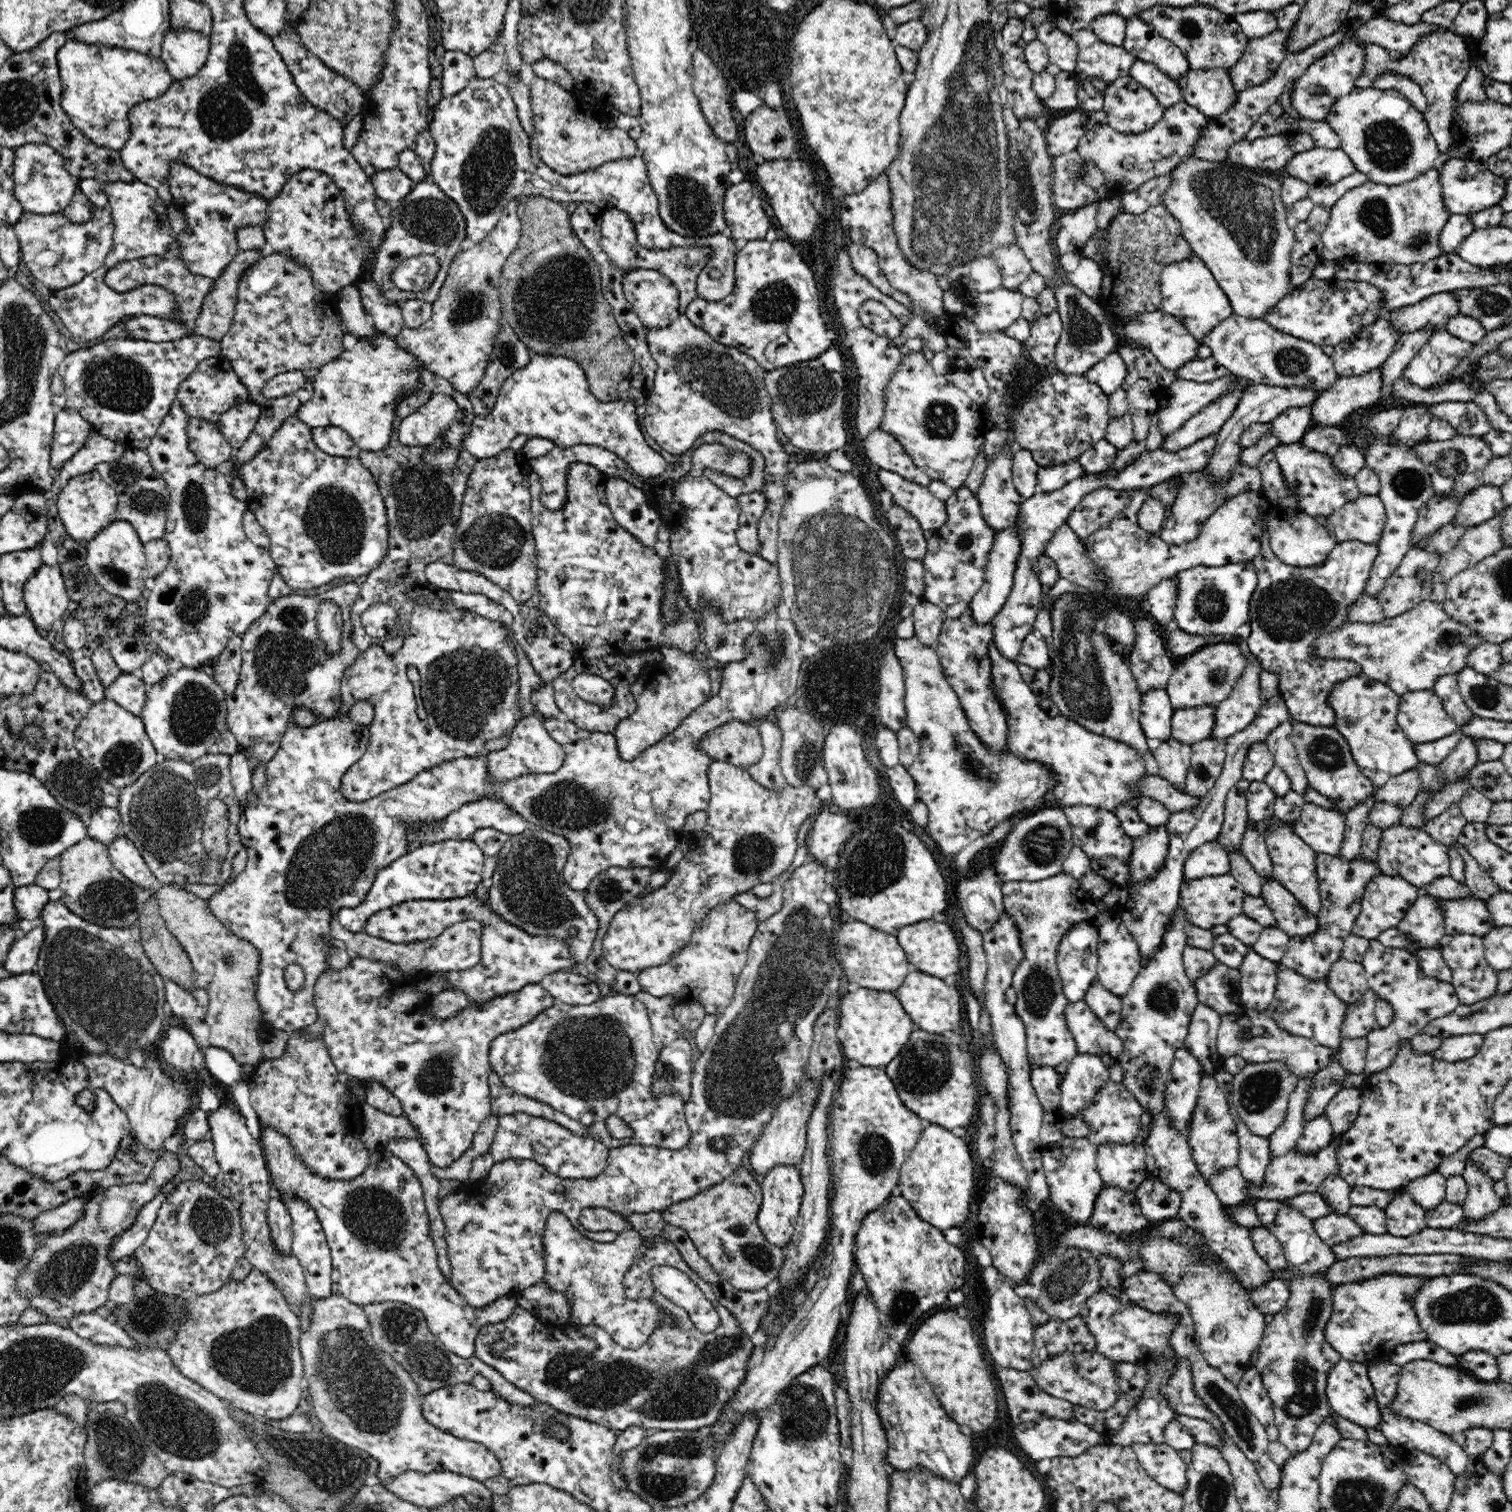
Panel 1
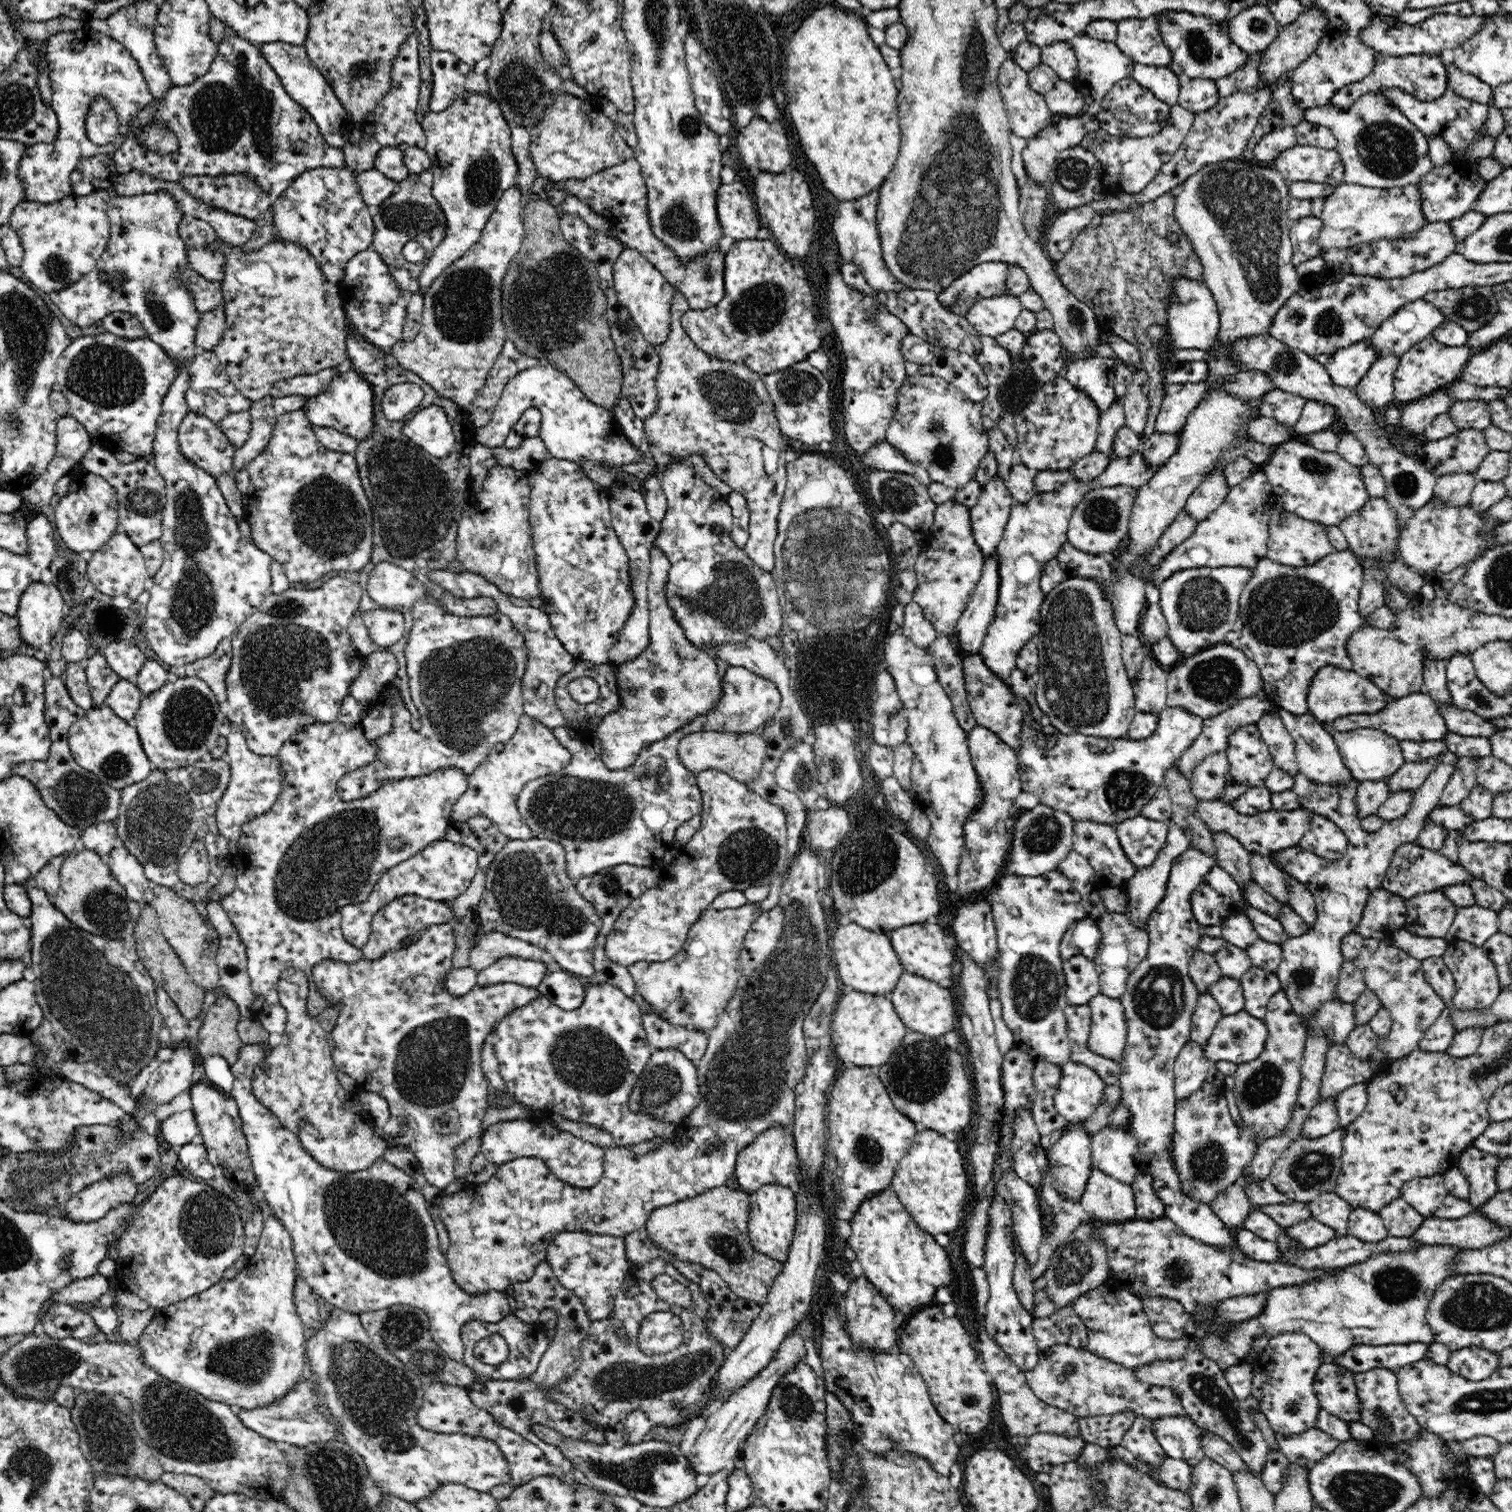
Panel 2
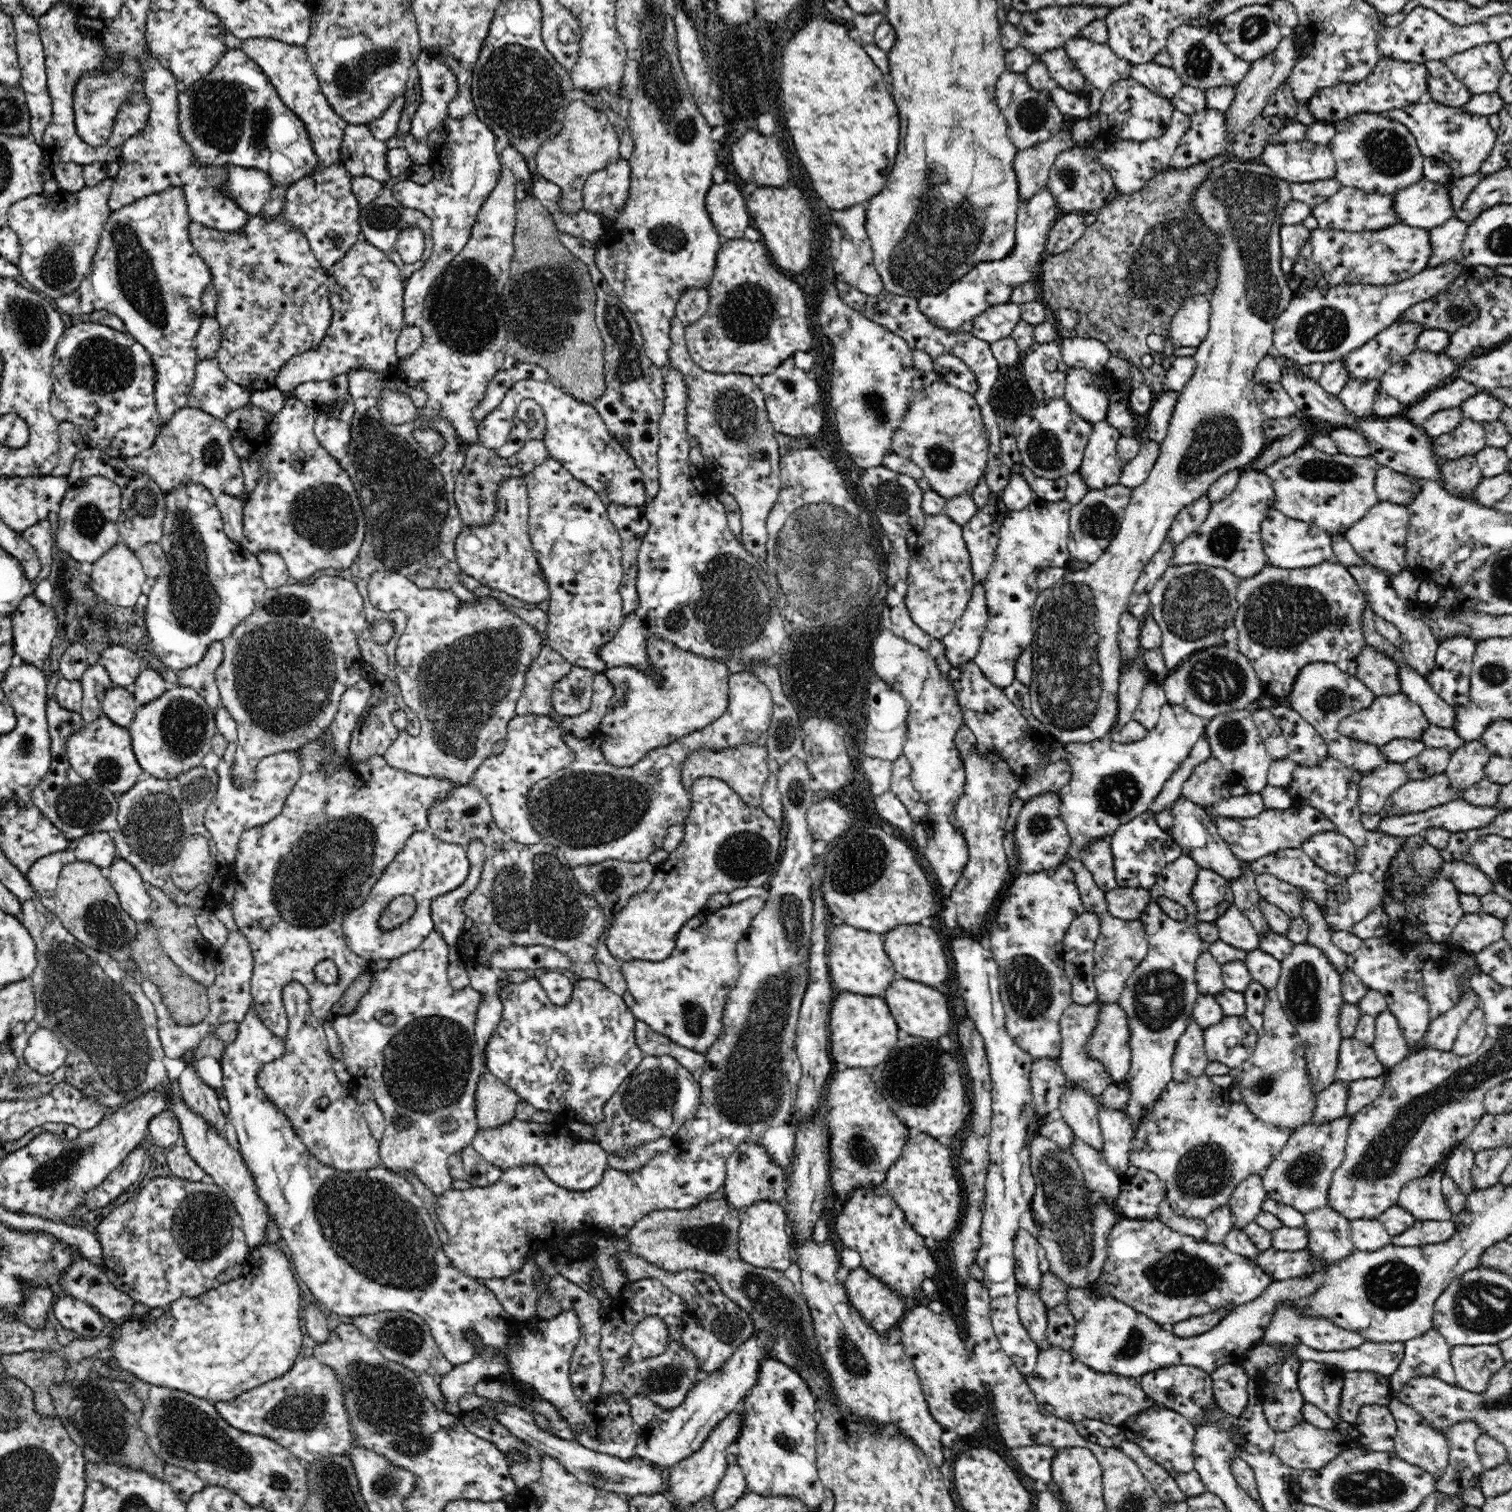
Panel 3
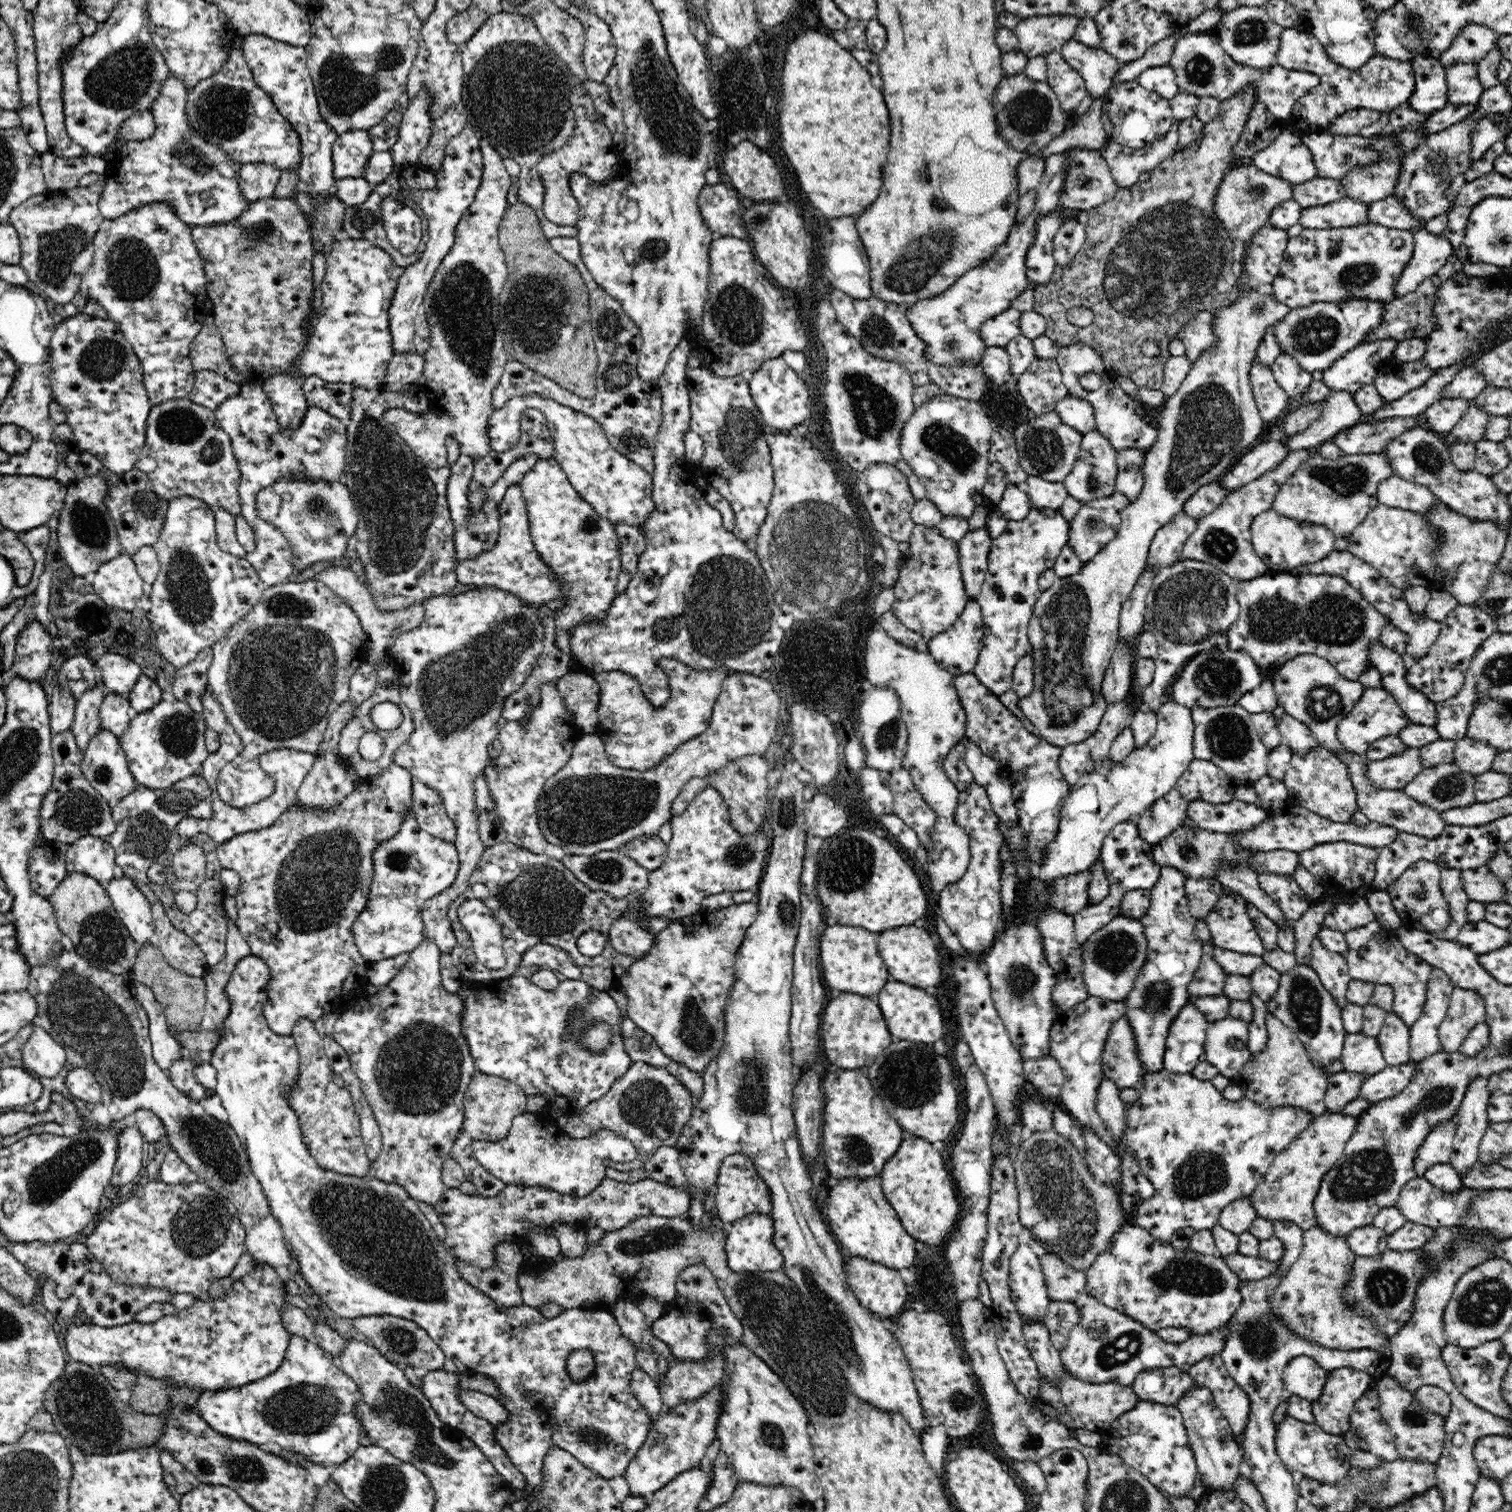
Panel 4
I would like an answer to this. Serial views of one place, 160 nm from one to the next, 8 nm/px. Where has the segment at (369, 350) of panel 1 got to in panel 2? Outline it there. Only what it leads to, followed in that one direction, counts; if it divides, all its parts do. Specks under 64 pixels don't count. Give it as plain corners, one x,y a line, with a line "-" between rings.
348,364
344,366
328,388
318,396
308,398
303,406
304,413
314,428
326,427
352,436
358,441
368,438
374,429
373,392
371,386

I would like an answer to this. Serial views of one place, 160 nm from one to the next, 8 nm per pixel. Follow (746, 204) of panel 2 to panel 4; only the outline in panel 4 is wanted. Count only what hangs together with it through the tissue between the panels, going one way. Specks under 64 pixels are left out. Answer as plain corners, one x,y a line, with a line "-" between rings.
723,183
706,185
700,191
697,203
705,224
716,237
728,236
734,226
742,225
740,200
731,196
728,186

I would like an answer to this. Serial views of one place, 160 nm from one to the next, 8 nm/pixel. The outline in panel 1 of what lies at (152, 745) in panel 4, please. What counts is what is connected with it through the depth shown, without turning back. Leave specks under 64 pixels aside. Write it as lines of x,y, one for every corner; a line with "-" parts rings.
202,667
180,668
175,674
168,674
158,684
148,687
144,708
140,714
148,738
155,750
164,754
166,759
180,760
192,763
208,752
212,744
216,744
220,733
228,729
227,726
227,694
219,684

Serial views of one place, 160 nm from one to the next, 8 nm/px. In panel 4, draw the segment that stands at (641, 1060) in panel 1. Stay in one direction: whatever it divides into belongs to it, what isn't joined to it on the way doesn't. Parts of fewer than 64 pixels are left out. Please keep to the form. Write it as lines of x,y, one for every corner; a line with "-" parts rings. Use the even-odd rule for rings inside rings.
514,974
495,981
464,981
456,993
464,1003
461,1028
477,1070
517,1084
528,1096
544,1093
548,1097
548,1105
562,1110
567,1116
579,1113
592,1101
602,1098
615,1080
632,1066
620,1032
621,1022
626,1015
619,1013
616,1002
607,991
593,988
581,978
564,979
559,981
554,990
547,991
528,978
-
595,1022
612,1027
612,1043
604,1052
590,1052
580,1045
581,1032

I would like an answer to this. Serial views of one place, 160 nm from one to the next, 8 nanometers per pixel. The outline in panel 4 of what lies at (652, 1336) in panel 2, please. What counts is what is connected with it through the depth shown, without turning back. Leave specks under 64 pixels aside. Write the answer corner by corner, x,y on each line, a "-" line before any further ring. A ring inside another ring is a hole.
248,955
239,960
231,972
228,984
225,986
225,995
230,1001
230,1010
228,1016
224,1019
222,1026
216,1031
219,1032
218,1046
214,1048
211,1063
216,1069
216,1086
211,1092
218,1094
222,1101
226,1112
228,1113
229,1125
236,1131
238,1138
242,1141
242,1146
246,1151
251,1171
258,1179
266,1195
271,1213
276,1217
283,1230
283,1235
288,1245
294,1251
294,1255
298,1259
300,1265
300,1273
308,1285
320,1296
323,1304
330,1308
333,1313
346,1319
358,1319
364,1316
396,1316
402,1319
410,1320
420,1325
430,1336
431,1339
441,1348
445,1354
448,1364
454,1366
460,1373
468,1375
484,1374
488,1378
494,1379
494,1382
500,1392
500,1401
506,1410
508,1410
508,1420
501,1425
495,1427
495,1440
501,1444
504,1452
509,1456
512,1464
524,1475
526,1486
523,1489
523,1498
527,1502
536,1500
536,1494
542,1488
542,1466
544,1466
544,1456
548,1454
550,1448
557,1446
566,1452
569,1452
574,1458
577,1458
586,1468
589,1468
594,1474
597,1474
604,1480
616,1478
616,1476
625,1476
627,1466
630,1460
636,1456
636,1452
642,1448
644,1440
648,1438
648,1432
652,1430
652,1422
654,1417
648,1415
644,1406
640,1404
631,1390
631,1374
637,1367
633,1344
623,1335
623,1332
616,1321
616,1316
609,1311
583,1311
579,1308
564,1309
556,1318
547,1320
542,1316
539,1309
532,1308
528,1305
511,1306
506,1308
494,1302
491,1296
481,1290
476,1289
464,1278
460,1277
458,1267
456,1267
456,1259
452,1257
448,1250
444,1247
443,1242
438,1238
432,1228
431,1222
426,1215
420,1210
418,1202
412,1200
408,1196
406,1189
399,1184
390,1184
382,1180
378,1180
373,1174
367,1177
354,1177
338,1174
328,1169
320,1168
316,1159
310,1154
306,1143
303,1141
301,1126
294,1112
288,1103
288,1088
292,1088
292,1084
298,1080
300,1076
299,1066
300,1057
298,1048
292,1035
284,1036
276,1034
267,1023
262,1008
264,1000
268,998
268,984
270,984
270,967
266,961
254,955
-
576,1350
591,1350
594,1355
595,1368
593,1373
581,1382
570,1379
570,1375
566,1371
566,1360
572,1352

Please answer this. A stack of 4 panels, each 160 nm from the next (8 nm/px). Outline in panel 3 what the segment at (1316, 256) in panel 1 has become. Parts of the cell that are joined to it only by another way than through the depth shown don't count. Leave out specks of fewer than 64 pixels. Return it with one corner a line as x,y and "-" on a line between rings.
1282,225
1279,230
1282,272
1290,273
1295,265
1300,247
1308,242
1311,230
1304,225

